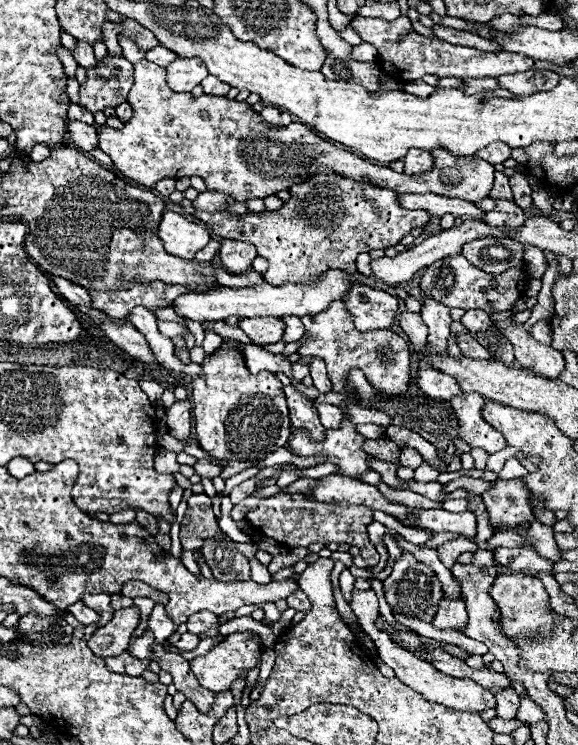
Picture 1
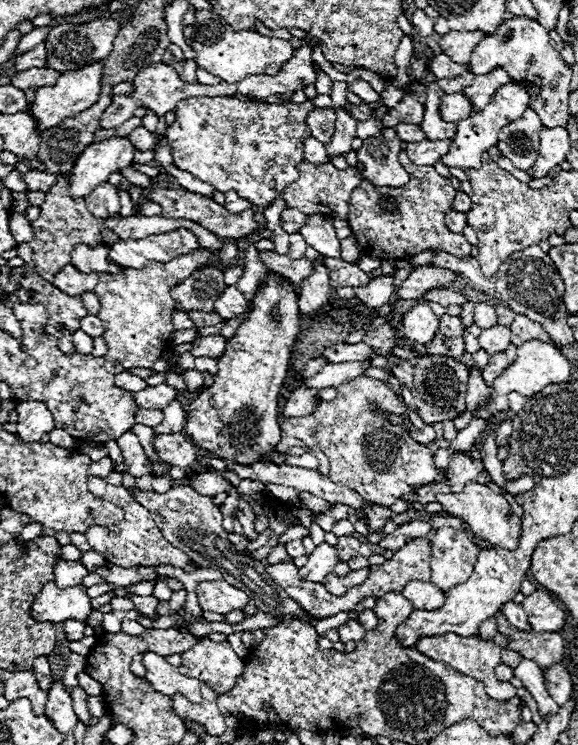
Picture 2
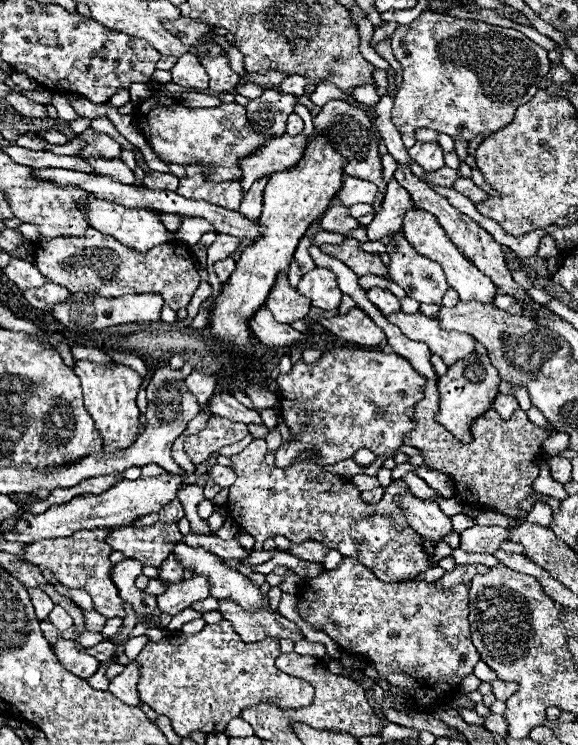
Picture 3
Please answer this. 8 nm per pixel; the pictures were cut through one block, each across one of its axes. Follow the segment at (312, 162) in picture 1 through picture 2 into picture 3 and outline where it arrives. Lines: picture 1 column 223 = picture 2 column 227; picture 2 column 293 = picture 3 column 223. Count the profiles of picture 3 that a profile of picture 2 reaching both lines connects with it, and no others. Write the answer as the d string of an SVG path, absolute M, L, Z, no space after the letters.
M148 82L152 96L142 102L140 130L144 132L150 148L160 160L170 164L190 166L200 162L208 166L208 182L234 182L242 180L240 160L258 152L274 136L256 132L246 116L244 106L240 104L220 104L216 108L186 108L180 106L176 98L170 98L162 92L162 84Z

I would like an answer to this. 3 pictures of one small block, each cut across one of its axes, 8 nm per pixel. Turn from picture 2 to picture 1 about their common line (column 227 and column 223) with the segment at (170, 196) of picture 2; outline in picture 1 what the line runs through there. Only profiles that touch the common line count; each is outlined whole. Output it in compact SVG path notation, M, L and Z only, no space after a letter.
M312 174L300 184L294 184L290 190L290 200L284 202L280 210L266 212L246 212L232 214L228 210L204 212L196 210L196 218L206 222L214 234L230 240L250 242L258 248L258 254L268 260L268 270L262 274L272 286L282 286L286 282L306 282L310 276L320 276L330 268L356 272L356 256L370 250L386 250L396 246L412 228L424 226L430 216L426 210L406 210L398 202L398 192L386 190L380 186L370 186L368 182L342 178L338 174Z

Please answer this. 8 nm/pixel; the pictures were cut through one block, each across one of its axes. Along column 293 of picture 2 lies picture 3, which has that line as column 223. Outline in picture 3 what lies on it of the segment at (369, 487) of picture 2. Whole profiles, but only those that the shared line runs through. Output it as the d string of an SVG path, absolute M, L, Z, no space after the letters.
M212 416L206 424L204 430L200 430L198 434L192 434L186 438L186 452L192 458L194 466L198 466L200 462L206 460L208 454L216 452L222 446L228 444L236 444L246 436L246 426L238 424L238 422L230 422L224 420L220 416Z

